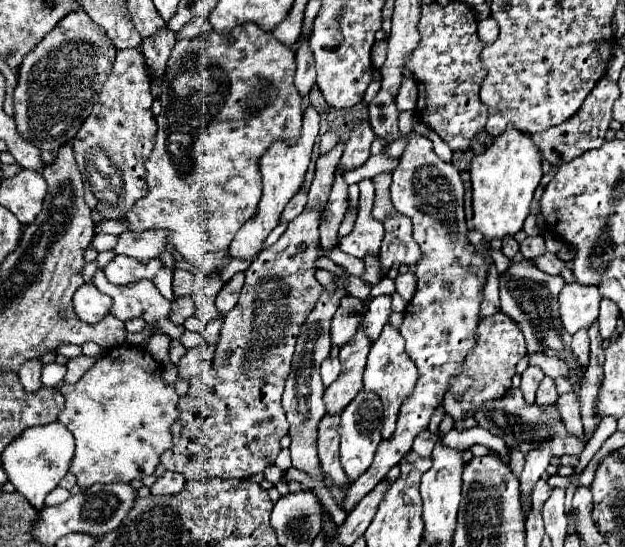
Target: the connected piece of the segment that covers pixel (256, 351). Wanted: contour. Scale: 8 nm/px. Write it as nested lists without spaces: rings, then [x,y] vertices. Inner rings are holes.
[[[318,207],[302,211],[288,223],[282,237],[250,263],[238,305],[222,317],[222,331],[210,371],[190,381],[186,395],[178,399],[180,417],[172,425],[172,447],[162,453],[160,461],[166,469],[184,475],[186,481],[208,481],[212,477],[248,479],[254,473],[262,473],[268,465],[274,465],[280,453],[280,439],[290,427],[280,399],[286,377],[290,375],[290,359],[294,355],[296,337],[324,291],[314,275],[318,269],[320,215],[322,211]]]

